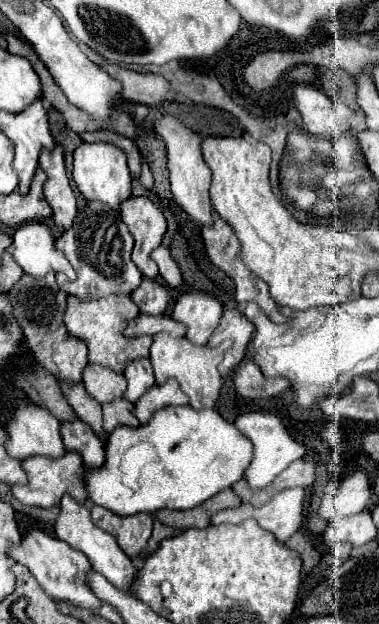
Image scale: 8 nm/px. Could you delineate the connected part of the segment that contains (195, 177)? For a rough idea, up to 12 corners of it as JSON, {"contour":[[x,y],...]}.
{"contour":[[164,114],[174,202],[200,226],[212,224],[210,172],[200,136]]}

